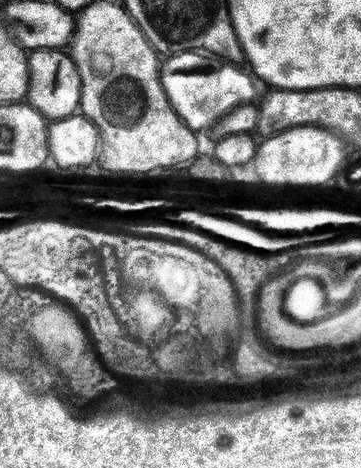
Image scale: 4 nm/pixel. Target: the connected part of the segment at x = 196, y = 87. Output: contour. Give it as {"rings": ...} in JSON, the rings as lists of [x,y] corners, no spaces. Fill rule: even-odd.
{"rings":[[[176,52],[173,55],[173,58],[163,59],[160,79],[170,104],[190,129],[211,131],[232,110],[257,101],[258,82],[247,69],[236,64],[217,64],[199,52]]]}

